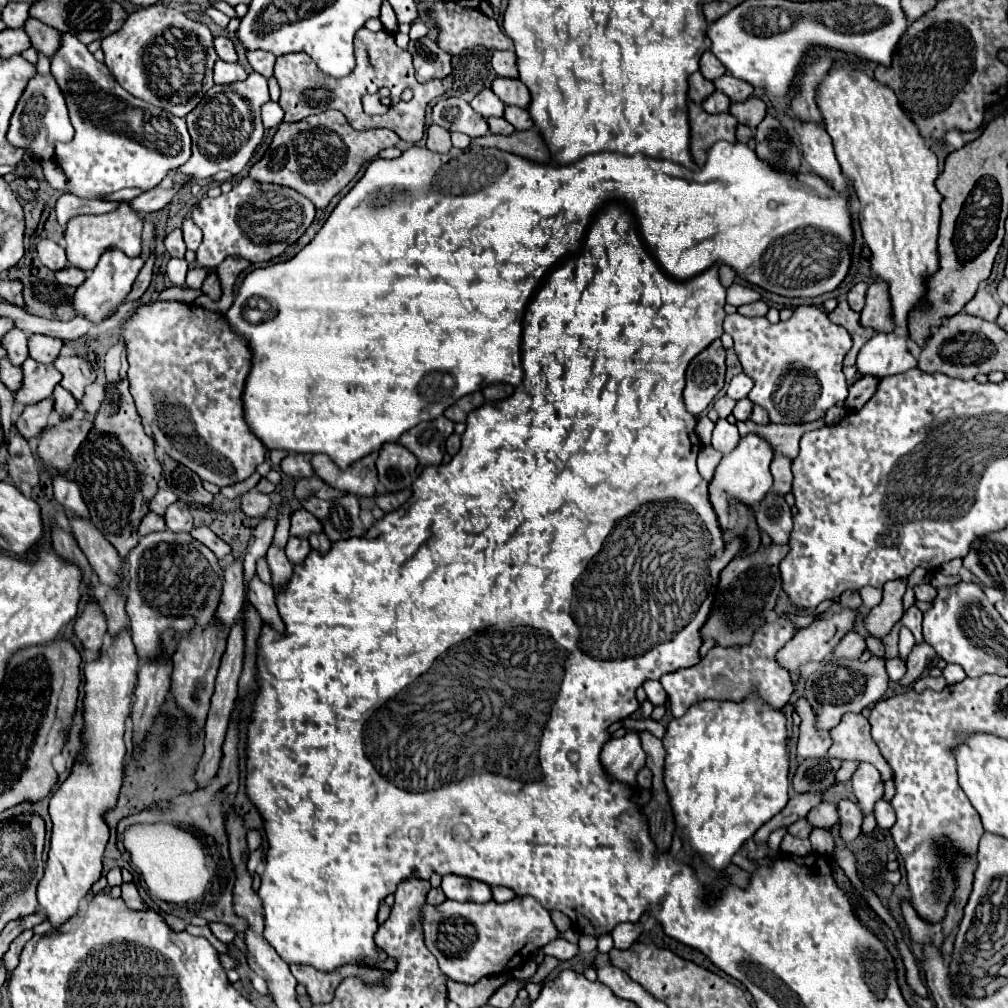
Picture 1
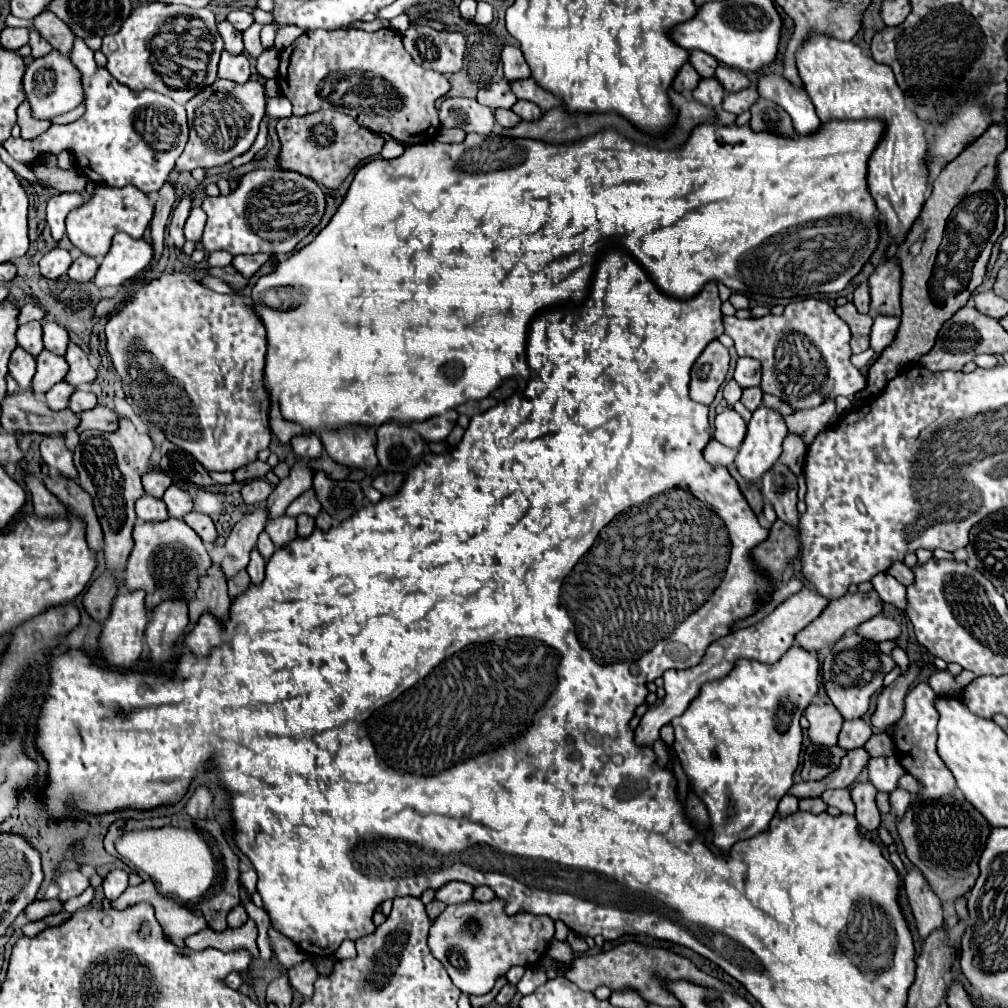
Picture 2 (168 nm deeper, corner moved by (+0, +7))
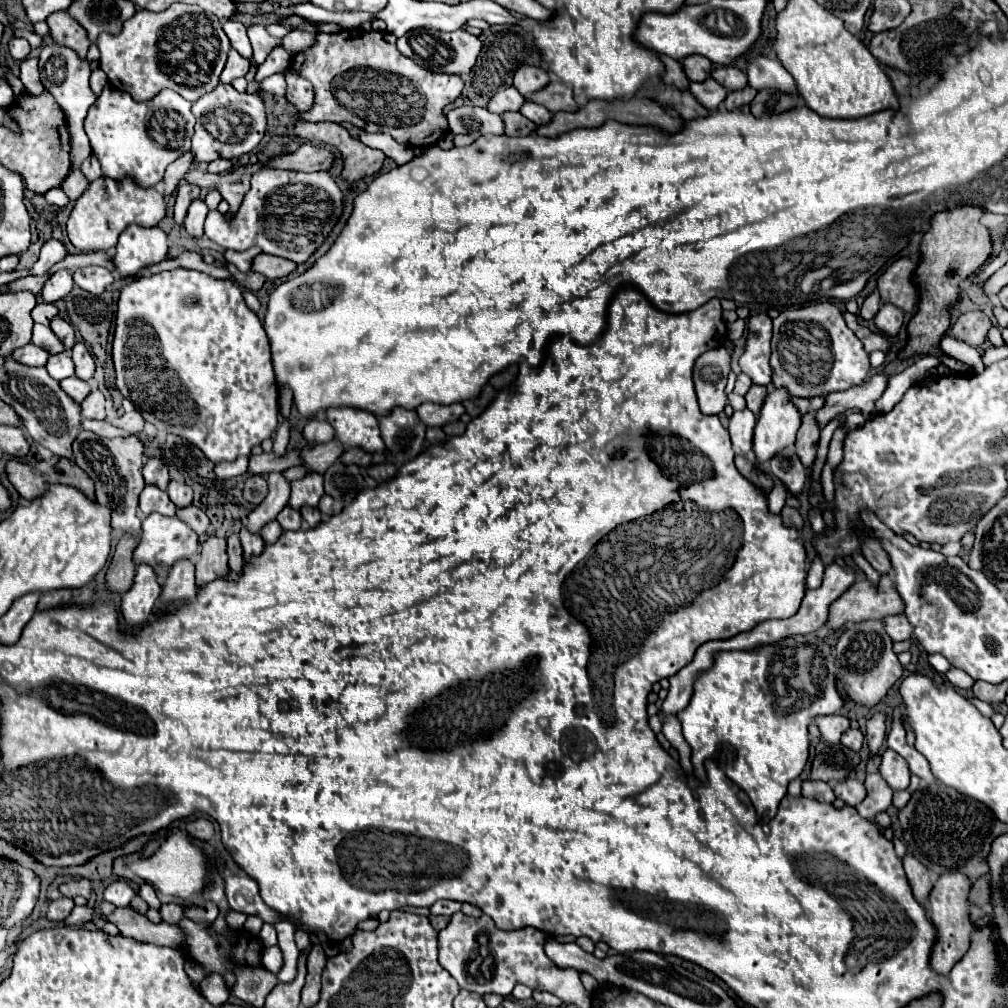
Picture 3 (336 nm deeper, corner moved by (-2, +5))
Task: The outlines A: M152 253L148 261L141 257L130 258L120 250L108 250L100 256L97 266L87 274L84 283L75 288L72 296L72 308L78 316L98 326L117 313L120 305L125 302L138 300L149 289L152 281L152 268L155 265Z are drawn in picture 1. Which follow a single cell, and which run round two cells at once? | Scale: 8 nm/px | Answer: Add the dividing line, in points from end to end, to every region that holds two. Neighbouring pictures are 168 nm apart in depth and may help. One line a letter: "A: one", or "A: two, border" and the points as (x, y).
A: two, border (144, 261), (135, 280), (131, 284), (130, 292), (126, 297), (127, 301)

